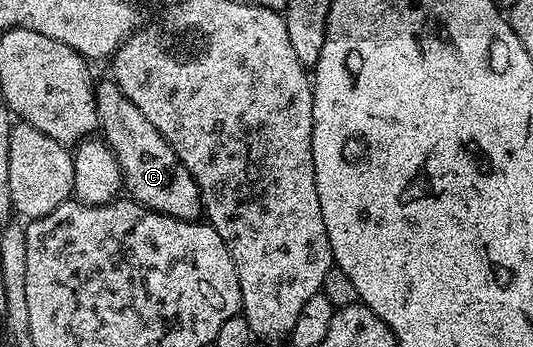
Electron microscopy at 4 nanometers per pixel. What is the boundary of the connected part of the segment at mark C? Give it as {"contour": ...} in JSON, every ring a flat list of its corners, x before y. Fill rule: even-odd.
{"contour":[[99,79,94,86,94,98,98,127,105,143,109,144,118,159,129,199,137,200,151,212,163,212,165,216,181,220,198,220,204,212,202,189,194,181,193,174,178,161,176,150,172,150,160,130,144,118,141,110,118,89,113,79]]}

